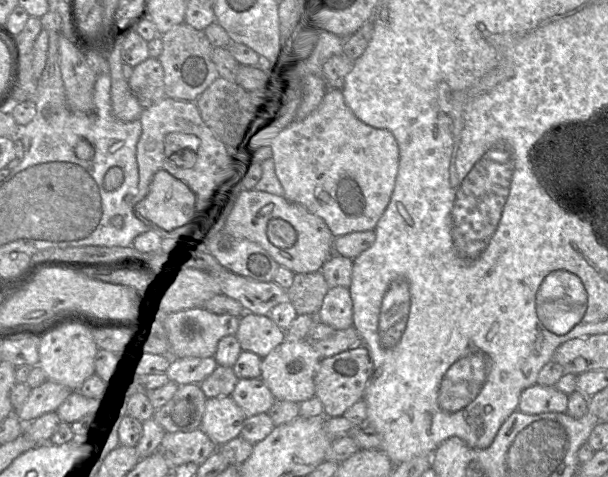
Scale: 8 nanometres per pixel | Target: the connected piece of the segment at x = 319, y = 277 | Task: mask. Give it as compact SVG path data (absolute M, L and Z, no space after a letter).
M321 271L294 275L294 281L287 290L289 301L298 315L318 314L329 286Z

